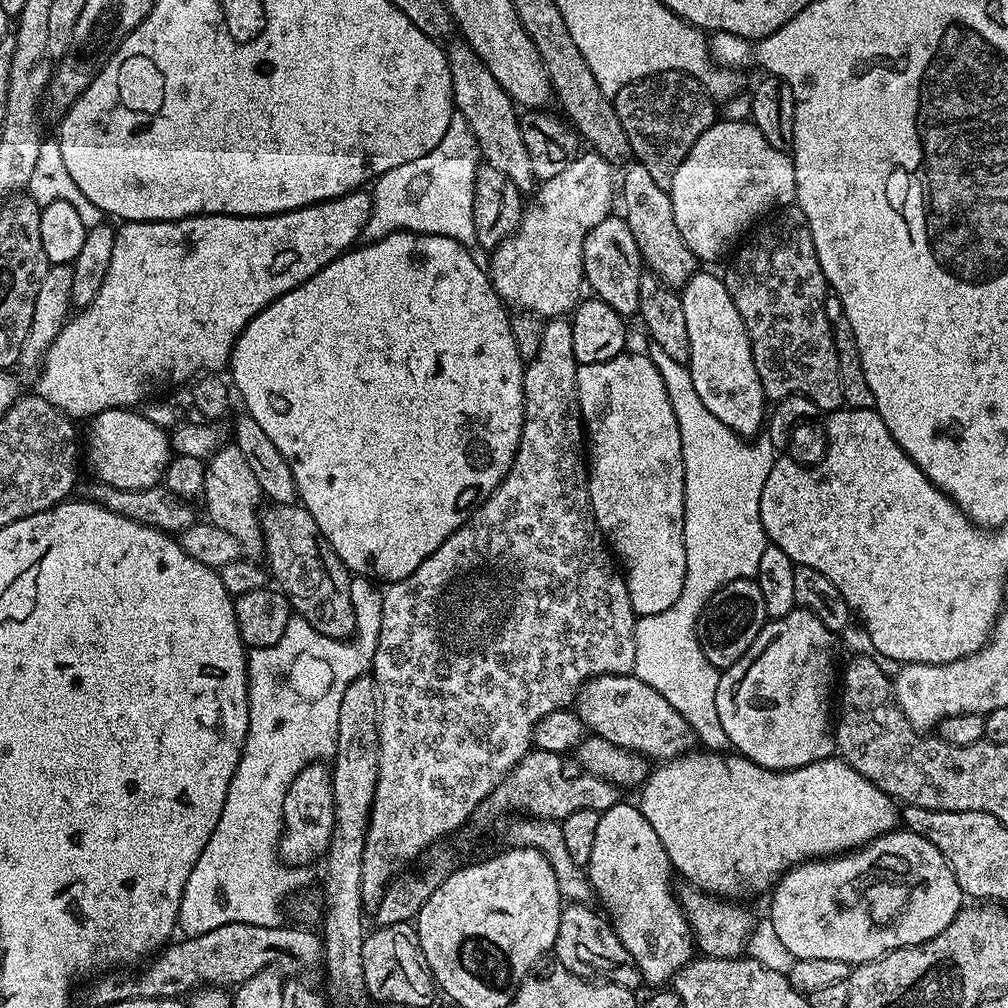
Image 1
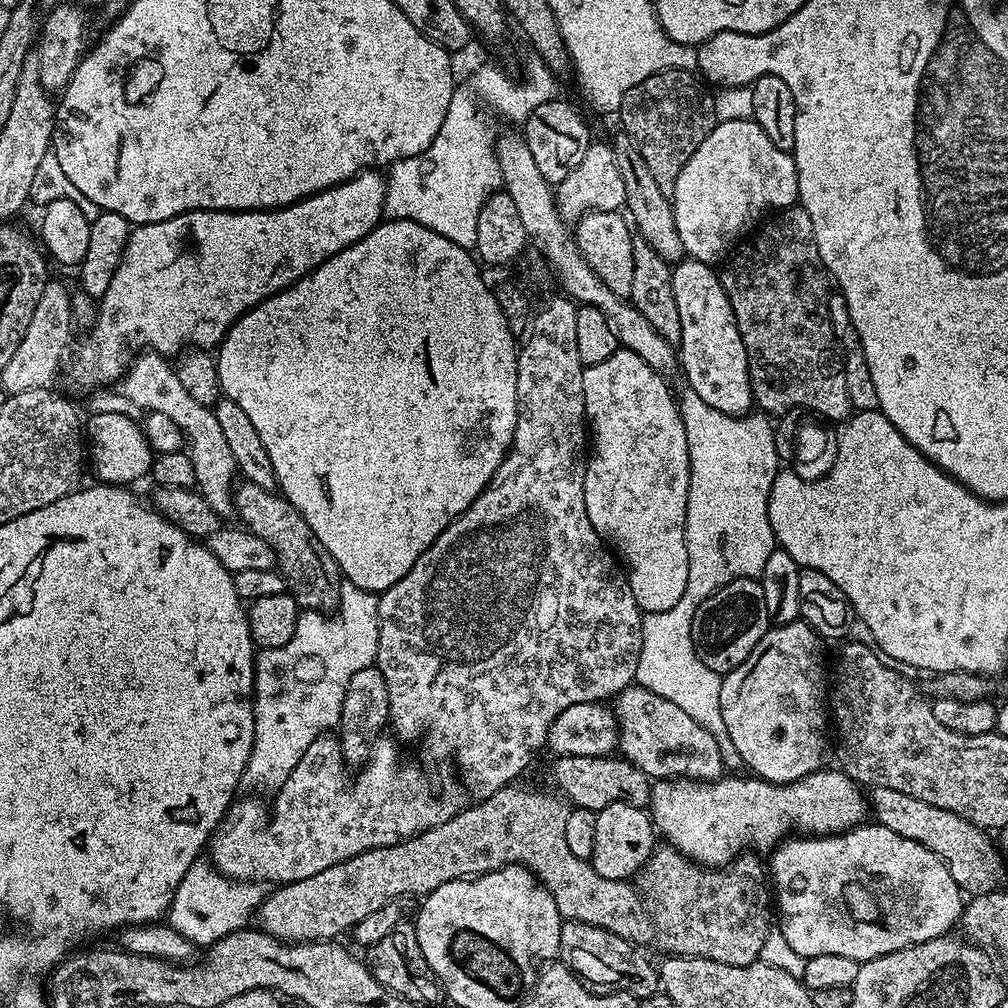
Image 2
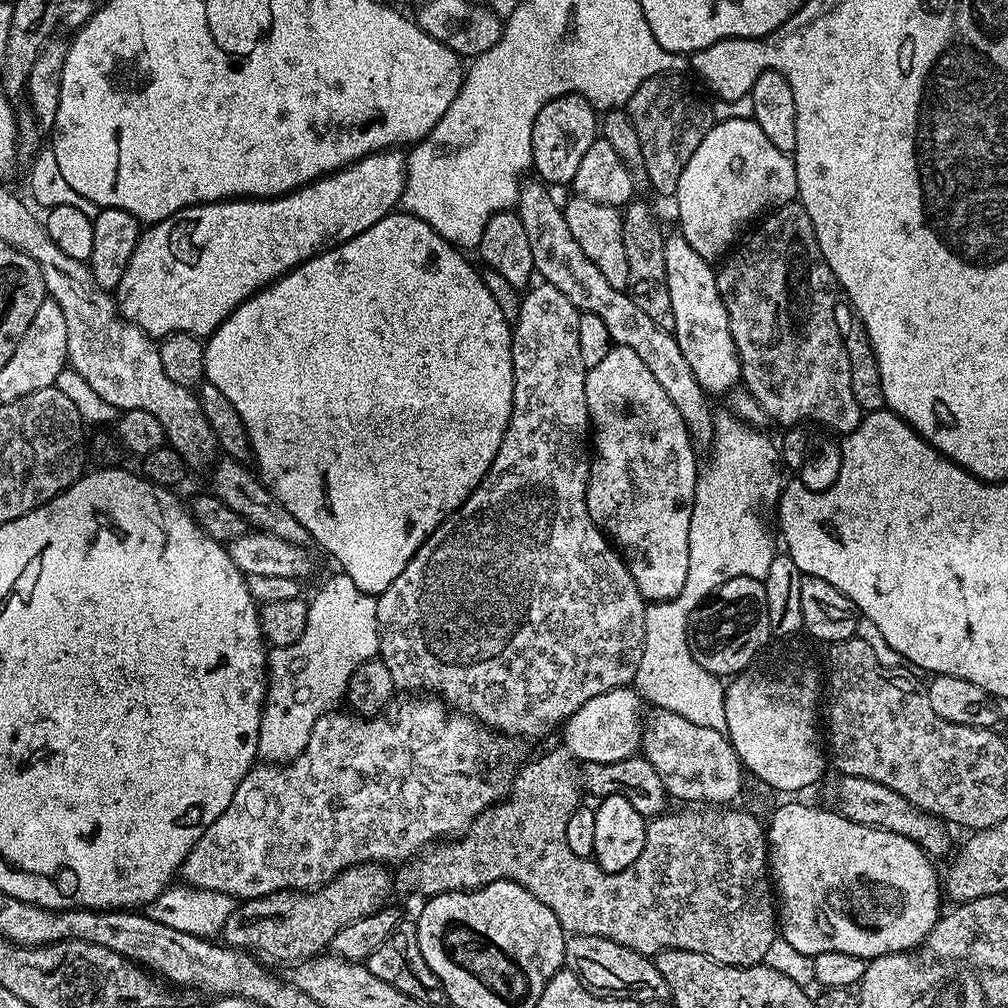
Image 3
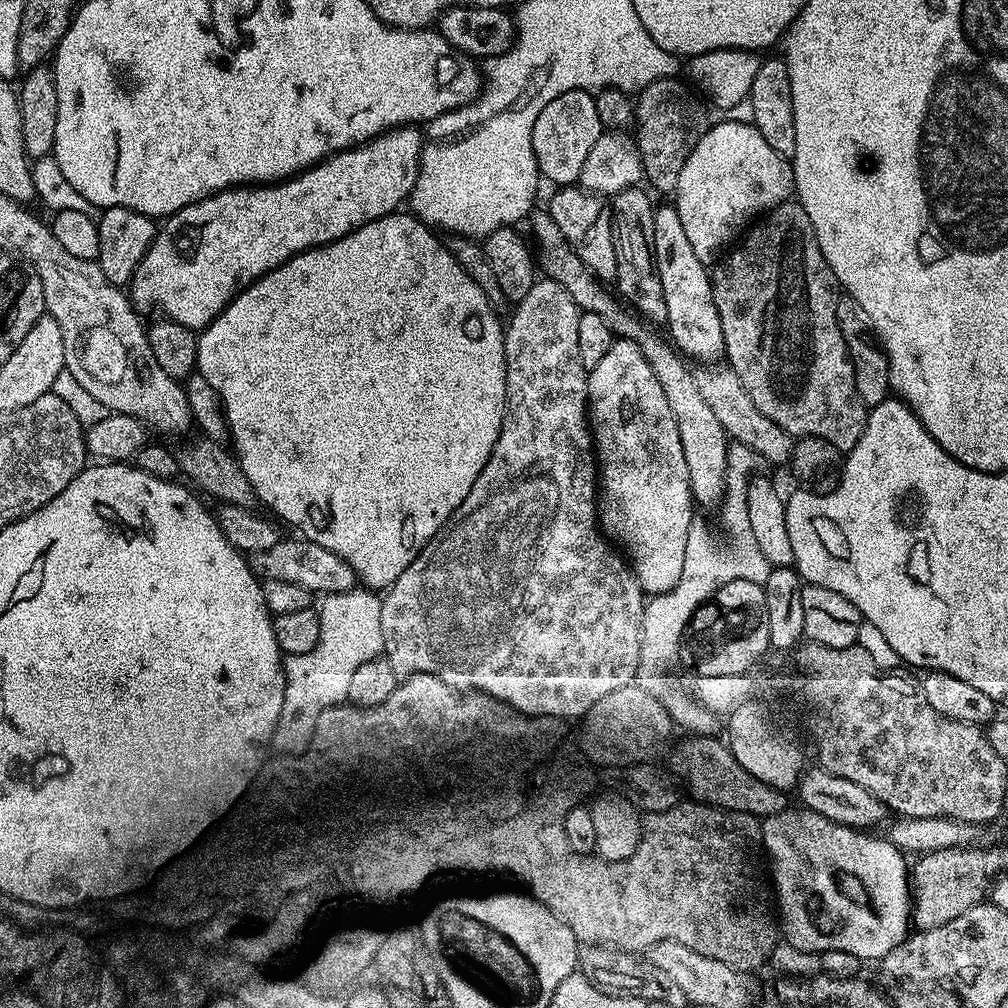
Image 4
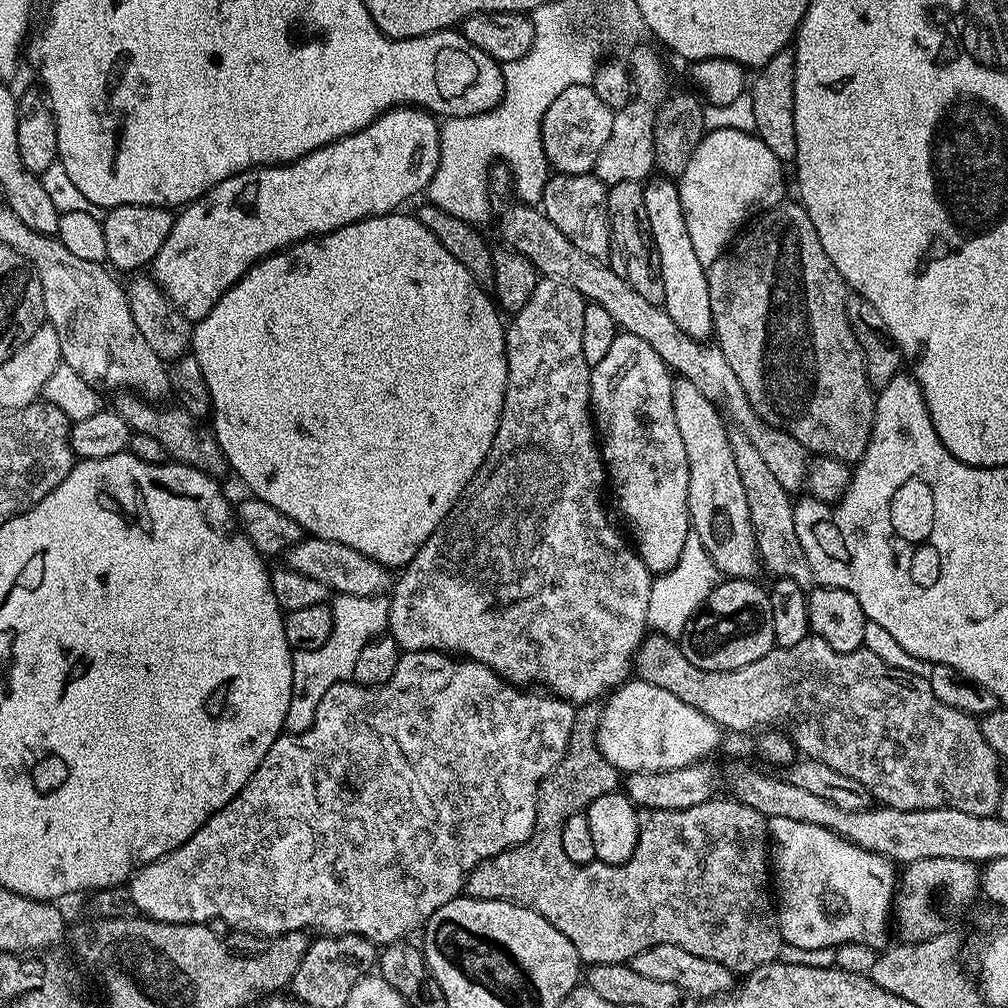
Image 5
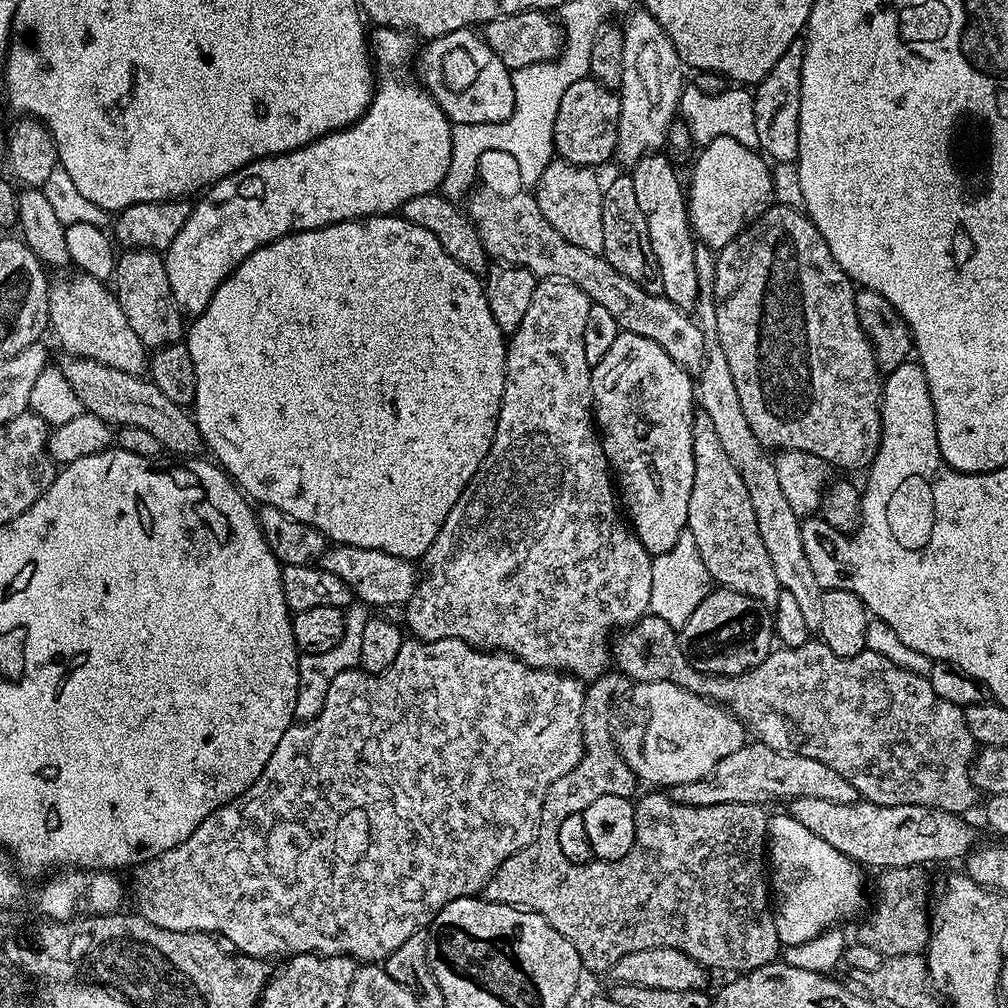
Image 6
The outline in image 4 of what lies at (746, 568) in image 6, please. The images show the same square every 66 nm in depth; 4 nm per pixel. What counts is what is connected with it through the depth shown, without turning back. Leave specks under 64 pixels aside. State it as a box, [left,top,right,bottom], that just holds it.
[530,210,730,505]

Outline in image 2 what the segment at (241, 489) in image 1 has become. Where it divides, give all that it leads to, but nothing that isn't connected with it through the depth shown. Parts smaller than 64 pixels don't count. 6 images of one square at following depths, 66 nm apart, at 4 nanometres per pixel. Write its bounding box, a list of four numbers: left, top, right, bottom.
[123,350,238,518]

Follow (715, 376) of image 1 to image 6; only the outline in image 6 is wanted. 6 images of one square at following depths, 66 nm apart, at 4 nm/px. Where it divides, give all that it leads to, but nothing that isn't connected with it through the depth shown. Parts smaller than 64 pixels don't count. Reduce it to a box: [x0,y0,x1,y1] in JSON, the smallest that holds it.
[631,154,700,306]

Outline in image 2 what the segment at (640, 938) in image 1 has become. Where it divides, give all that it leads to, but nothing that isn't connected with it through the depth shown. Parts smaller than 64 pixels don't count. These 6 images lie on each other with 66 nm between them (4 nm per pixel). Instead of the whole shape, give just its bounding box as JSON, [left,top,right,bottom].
[590,802,658,880]

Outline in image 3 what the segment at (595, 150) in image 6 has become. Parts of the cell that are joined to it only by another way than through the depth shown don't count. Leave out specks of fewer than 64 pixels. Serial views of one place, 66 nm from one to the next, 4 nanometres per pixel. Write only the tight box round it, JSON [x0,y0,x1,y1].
[532,96,598,185]

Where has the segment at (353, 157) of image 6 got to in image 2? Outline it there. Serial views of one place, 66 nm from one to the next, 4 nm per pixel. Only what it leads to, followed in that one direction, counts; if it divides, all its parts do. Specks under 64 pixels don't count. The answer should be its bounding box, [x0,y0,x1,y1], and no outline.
[73,170,387,390]

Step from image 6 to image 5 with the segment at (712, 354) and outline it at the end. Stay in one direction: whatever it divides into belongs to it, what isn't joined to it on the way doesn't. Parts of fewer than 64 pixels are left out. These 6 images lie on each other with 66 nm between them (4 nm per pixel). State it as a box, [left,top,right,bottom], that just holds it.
[728,431,814,589]

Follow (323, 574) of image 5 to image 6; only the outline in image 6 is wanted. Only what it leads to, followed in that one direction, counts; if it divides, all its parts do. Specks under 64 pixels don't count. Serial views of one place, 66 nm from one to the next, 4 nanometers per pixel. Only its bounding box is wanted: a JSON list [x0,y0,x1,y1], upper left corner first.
[319,544,418,608]

